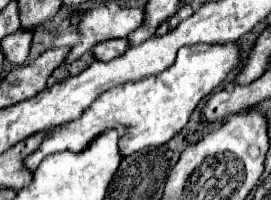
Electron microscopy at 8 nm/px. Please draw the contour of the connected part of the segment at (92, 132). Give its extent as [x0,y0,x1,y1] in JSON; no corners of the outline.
[25,42,245,170]

